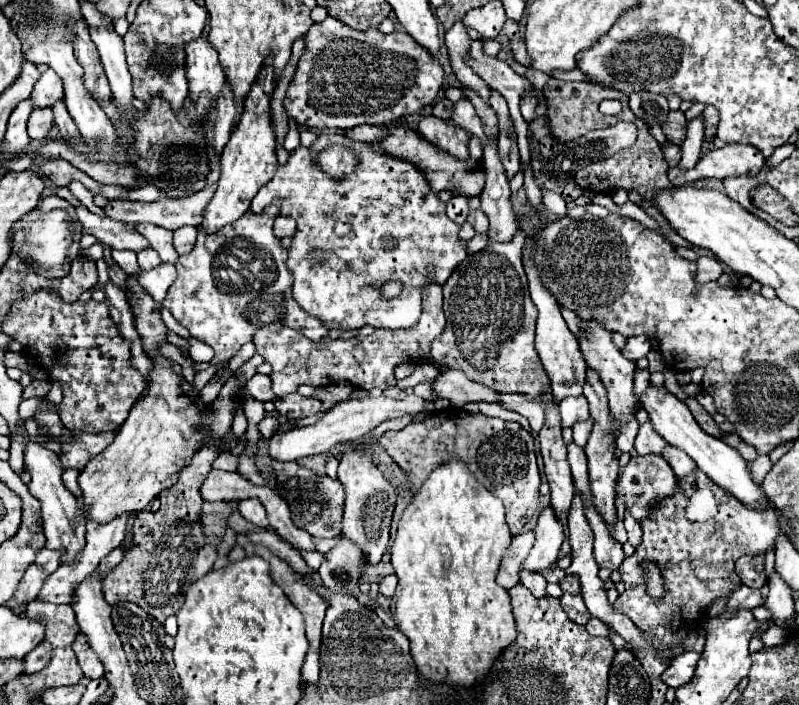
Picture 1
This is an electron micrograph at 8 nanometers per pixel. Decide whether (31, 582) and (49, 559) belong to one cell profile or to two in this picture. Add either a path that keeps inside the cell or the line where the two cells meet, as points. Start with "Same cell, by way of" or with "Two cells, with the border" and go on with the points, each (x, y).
Two cells, with the border (34, 563), (36, 564), (36, 567), (42, 568), (42, 571), (45, 571), (45, 574), (48, 575)

